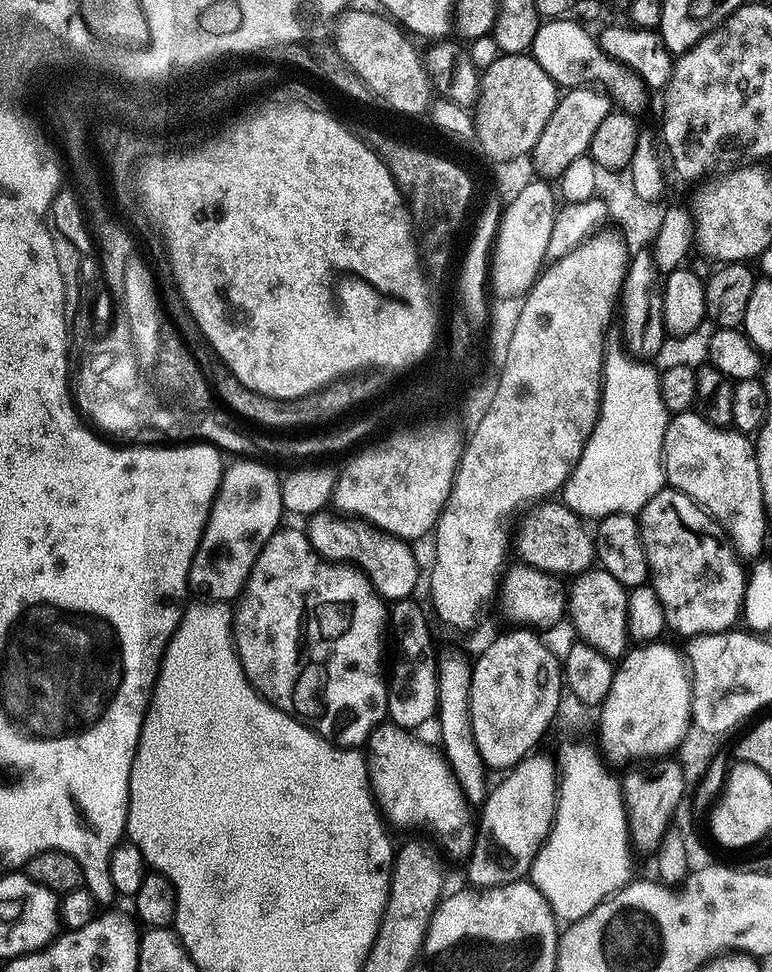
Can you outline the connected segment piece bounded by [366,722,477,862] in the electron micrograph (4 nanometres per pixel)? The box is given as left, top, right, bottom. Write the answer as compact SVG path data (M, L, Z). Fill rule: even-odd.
M381 722L373 728L366 741L366 776L372 782L372 795L381 813L388 816L396 824L429 824L436 828L441 840L448 847L448 852L460 862L467 861L472 855L472 845L476 843L477 825L471 818L471 809L464 797L464 791L456 780L439 751L436 752L428 744L415 740L413 733L406 728L400 728L391 722Z

